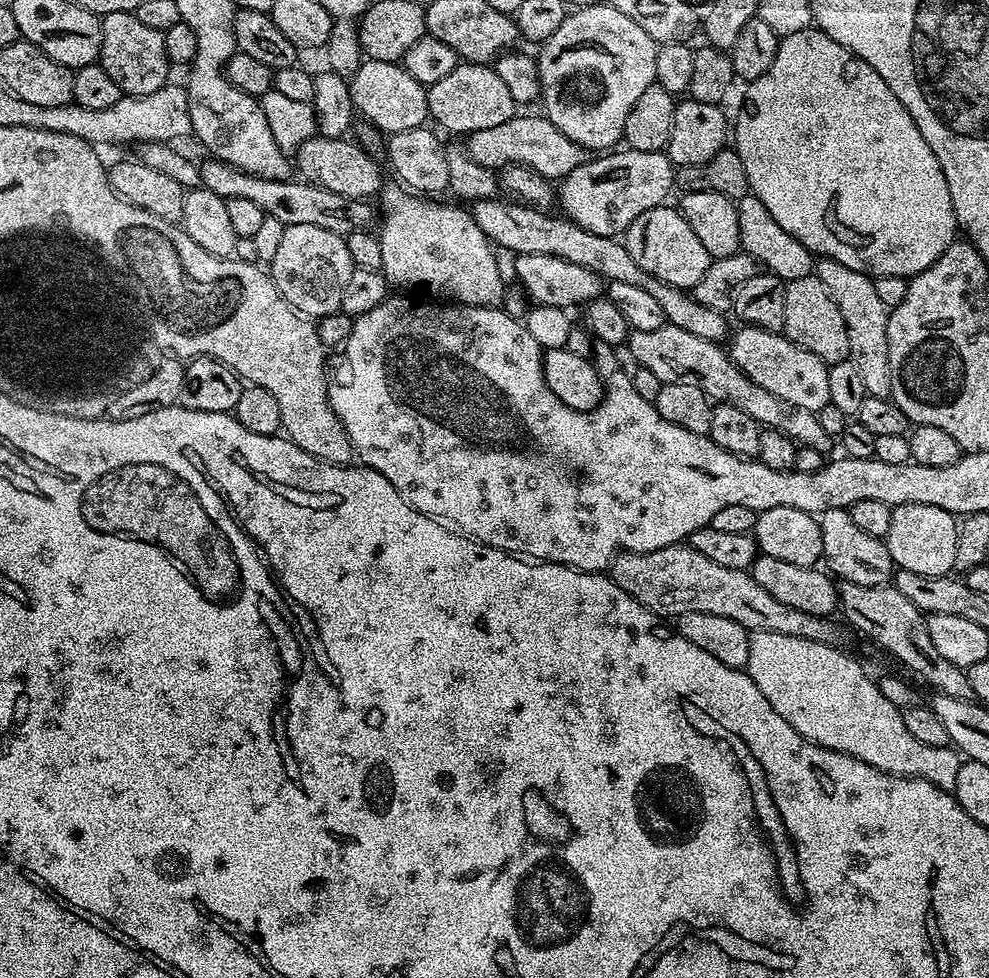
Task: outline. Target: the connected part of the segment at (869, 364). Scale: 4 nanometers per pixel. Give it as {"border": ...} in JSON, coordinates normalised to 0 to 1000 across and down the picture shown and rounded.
{"border":[[[840,264],[826,265],[823,270],[823,281],[841,302],[841,307],[851,321],[857,338],[857,362],[868,382],[872,382],[872,391],[876,395],[878,404],[898,405],[902,400],[896,350],[896,333],[900,316],[888,305],[883,283],[875,282],[868,276],[859,276],[859,272],[851,272],[851,268],[843,268]]]}

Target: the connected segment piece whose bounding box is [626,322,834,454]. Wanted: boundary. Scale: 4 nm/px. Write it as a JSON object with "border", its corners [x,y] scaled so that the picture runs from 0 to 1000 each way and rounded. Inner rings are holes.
{"border":[[[672,330],[665,337],[639,339],[633,349],[633,357],[644,369],[646,375],[660,380],[668,393],[690,391],[690,395],[706,395],[710,403],[714,403],[721,411],[746,415],[750,423],[758,423],[762,431],[774,439],[795,444],[802,454],[821,457],[829,463],[836,463],[836,458],[843,452],[831,438],[826,422],[815,419],[811,415],[803,415],[783,403],[779,399],[770,399],[759,389],[746,373],[740,369],[735,359],[731,360],[728,352],[714,350],[714,346],[706,346],[694,337],[686,337],[686,333]]]}

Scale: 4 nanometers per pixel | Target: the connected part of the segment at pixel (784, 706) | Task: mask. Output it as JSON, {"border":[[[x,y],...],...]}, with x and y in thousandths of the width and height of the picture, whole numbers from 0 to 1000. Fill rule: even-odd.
{"border":[[[760,646],[756,656],[758,667],[754,686],[757,693],[762,701],[766,701],[766,706],[770,706],[770,710],[775,710],[775,718],[779,718],[779,722],[783,722],[783,726],[787,726],[787,730],[791,730],[791,734],[795,734],[795,738],[799,738],[799,742],[803,742],[803,746],[807,746],[813,757],[863,773],[902,793],[919,793],[956,808],[966,807],[973,780],[972,770],[962,763],[932,763],[932,759],[928,759],[928,755],[924,755],[914,744],[911,725],[892,714],[889,698],[874,688],[873,681],[863,672],[848,667],[848,662],[840,658],[819,656],[815,652],[782,646]]]}

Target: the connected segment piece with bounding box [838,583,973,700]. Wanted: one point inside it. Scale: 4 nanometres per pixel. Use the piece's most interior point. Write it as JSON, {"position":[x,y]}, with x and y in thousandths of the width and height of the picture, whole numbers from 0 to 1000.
{"position":[903,636]}

